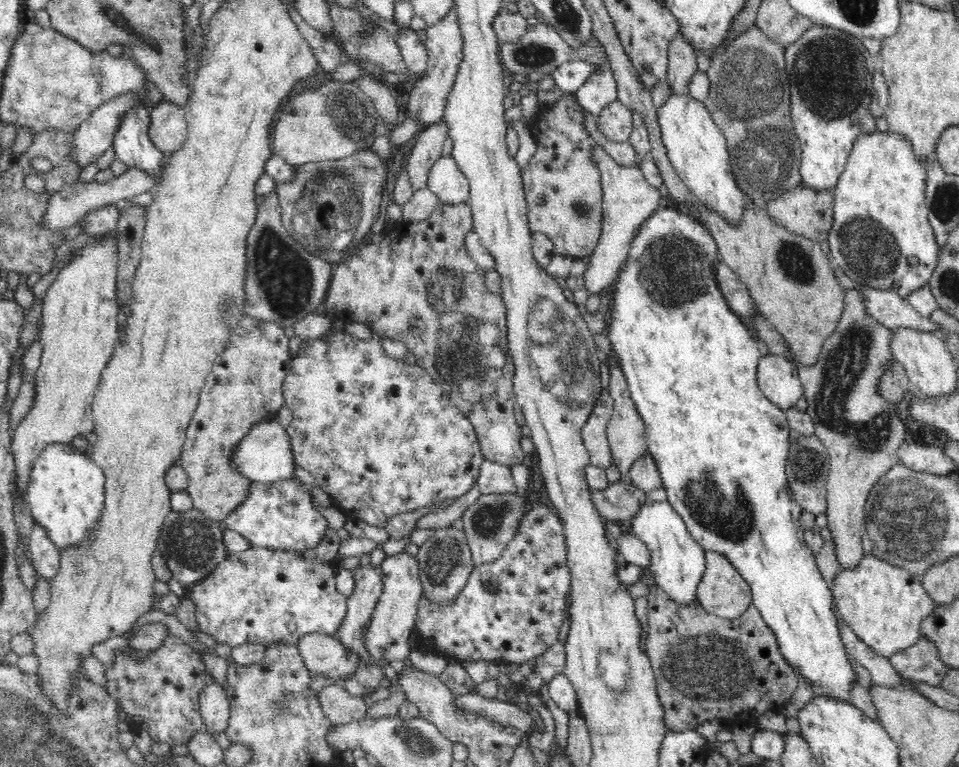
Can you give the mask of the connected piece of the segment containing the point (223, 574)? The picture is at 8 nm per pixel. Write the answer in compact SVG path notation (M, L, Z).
M248 547L240 553L230 553L224 557L224 560L217 562L209 575L206 575L203 579L194 583L189 599L195 605L195 616L197 618L195 626L200 628L203 632L213 636L222 644L229 644L232 647L241 645L242 643L253 642L260 643L266 646L270 641L288 641L295 644L295 638L302 633L308 631L316 631L322 634L332 635L336 630L336 625L340 622L340 619L344 616L347 596L336 590L333 581L334 572L329 567L328 563L324 563L317 558L304 558L302 555L296 552L287 552L282 550L266 550L254 547Z

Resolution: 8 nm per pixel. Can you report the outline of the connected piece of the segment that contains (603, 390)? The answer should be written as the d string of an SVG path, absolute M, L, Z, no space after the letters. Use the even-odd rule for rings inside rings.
M601 386L594 400L592 412L588 414L581 430L581 438L591 457L591 464L606 469L613 463L610 441L607 436L607 425L613 412L613 399L609 388Z

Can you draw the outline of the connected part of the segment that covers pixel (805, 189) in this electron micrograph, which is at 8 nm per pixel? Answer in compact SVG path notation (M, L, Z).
M800 182L797 186L790 188L790 190L784 191L780 196L769 200L766 206L766 213L784 230L821 243L829 238L833 226L835 200L835 188L817 190L817 188Z

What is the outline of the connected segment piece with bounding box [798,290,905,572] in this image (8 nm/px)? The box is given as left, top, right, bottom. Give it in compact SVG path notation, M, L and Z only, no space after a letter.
M850 290L844 299L840 324L824 344L819 362L807 368L800 365L798 370L804 384L804 395L809 403L806 412L816 421L814 436L824 442L831 457L825 513L833 544L833 560L838 572L854 572L865 556L862 538L865 502L877 478L890 470L893 465L899 464L897 452L900 445L905 442L905 427L896 416L894 404L876 396L876 379L881 373L881 364L892 358L888 348L889 329L874 322L865 314L855 290Z

